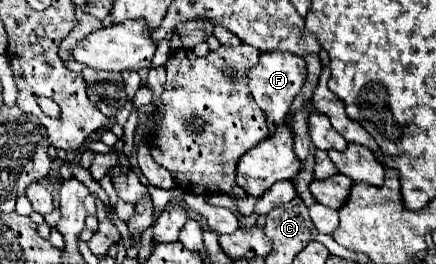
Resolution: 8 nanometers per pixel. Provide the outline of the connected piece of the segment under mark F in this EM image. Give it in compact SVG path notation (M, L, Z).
M261 52L259 56L259 64L255 68L251 68L247 72L249 78L249 88L251 88L251 96L255 98L255 102L259 104L259 108L265 114L267 126L269 126L269 136L273 134L273 130L283 124L291 102L295 100L295 96L299 94L303 82L305 82L305 60L293 54L279 54L279 52Z

